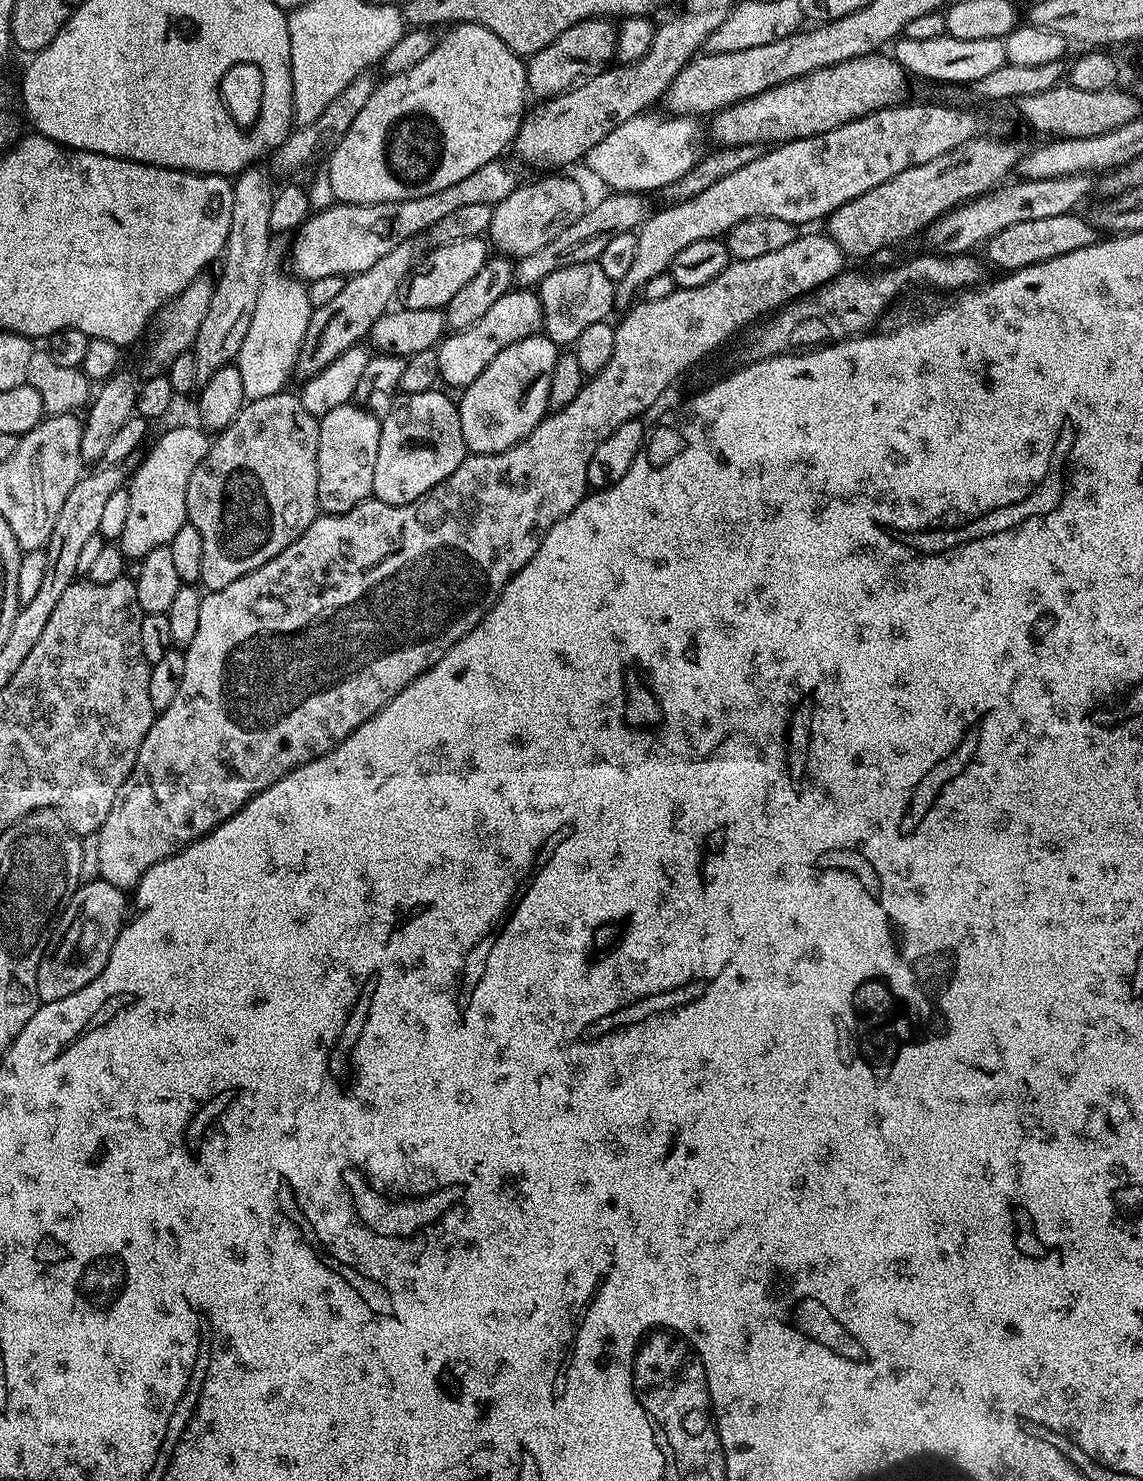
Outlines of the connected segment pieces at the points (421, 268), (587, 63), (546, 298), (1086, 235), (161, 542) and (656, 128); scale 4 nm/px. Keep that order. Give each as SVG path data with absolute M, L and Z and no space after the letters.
M462 238L462 242L437 243L428 255L408 273L403 288L398 293L401 305L410 310L447 309L450 298L470 282L488 261L490 244L484 238Z
M608 18L583 20L570 26L570 30L558 34L558 38L550 42L550 46L538 50L538 54L527 57L528 92L537 92L537 97L547 98L561 96L563 92L569 92L579 84L585 84L617 59L617 35L617 25Z
M599 262L579 264L578 266L566 266L566 270L554 270L554 274L546 274L538 285L538 295L542 304L542 318L544 326L543 335L548 336L557 346L575 345L578 334L586 330L586 326L594 326L594 322L602 322L611 317L612 307L618 301L617 285L602 270Z
M1076 212L1057 214L1054 218L1038 218L1034 222L1014 222L1014 226L1006 226L1006 230L998 230L994 238L983 245L982 253L1001 273L1017 272L1020 268L1034 266L1038 262L1046 262L1050 258L1062 258L1062 254L1070 254L1074 250L1082 250L1095 244L1098 233L1083 215Z
M194 424L176 426L155 442L128 484L129 515L118 541L127 559L141 560L150 550L167 547L178 530L187 523L186 488L190 475L209 452L210 444L209 435Z
M640 113L620 123L585 156L585 166L600 181L610 186L611 191L641 194L648 194L650 190L658 192L688 173L695 164L698 153L694 142L700 138L700 126L694 121L697 119L682 114L653 114Z

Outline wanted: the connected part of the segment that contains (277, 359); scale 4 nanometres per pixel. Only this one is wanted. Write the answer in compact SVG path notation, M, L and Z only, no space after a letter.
M268 278L262 286L258 306L254 306L254 318L250 318L250 330L246 330L242 350L238 350L234 361L238 374L242 374L245 401L285 391L289 387L288 379L296 372L297 360L314 309L307 287L299 281L293 281Z

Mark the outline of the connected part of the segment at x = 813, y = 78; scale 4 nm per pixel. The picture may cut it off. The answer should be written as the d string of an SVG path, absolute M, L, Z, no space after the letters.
M884 55L850 58L774 86L757 96L737 100L729 108L721 108L711 117L715 143L720 146L775 146L785 140L805 140L901 103L905 99L909 77L895 58Z

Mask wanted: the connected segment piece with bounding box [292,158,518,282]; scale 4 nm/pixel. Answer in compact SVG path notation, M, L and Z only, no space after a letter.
M497 158L486 162L486 166L478 166L478 170L462 178L462 182L454 182L454 186L446 186L435 194L422 194L422 198L377 204L333 202L328 208L313 211L294 236L292 268L296 276L304 282L331 276L357 276L362 270L370 270L374 262L386 258L390 250L402 246L402 242L435 229L436 224L458 210L458 206L495 206L518 186L515 170L502 161Z

